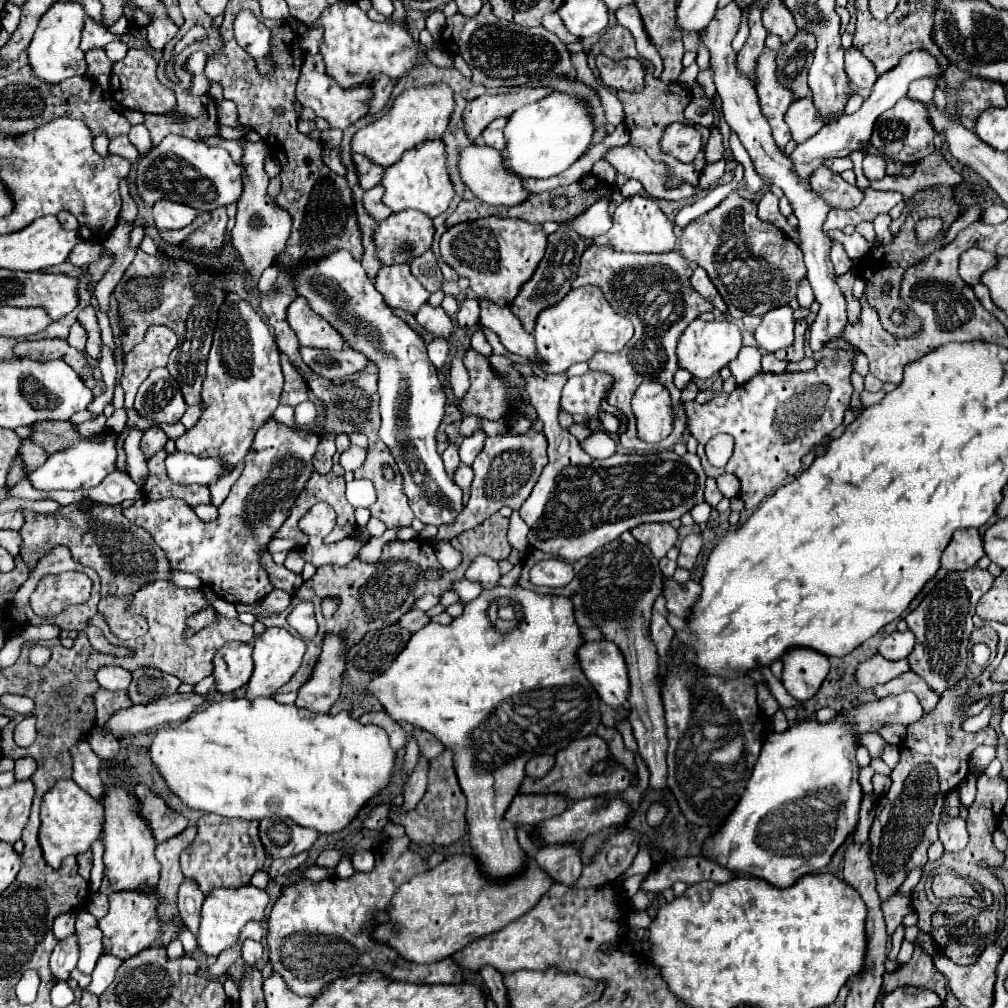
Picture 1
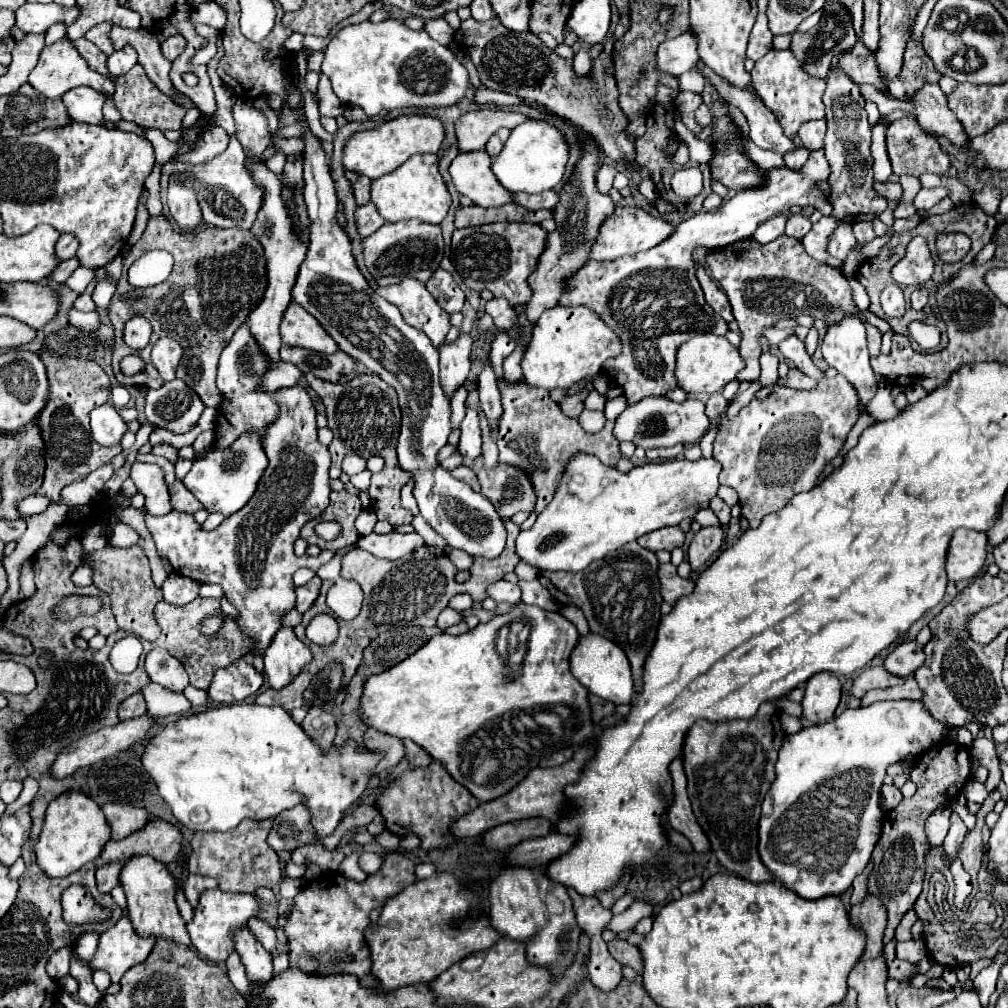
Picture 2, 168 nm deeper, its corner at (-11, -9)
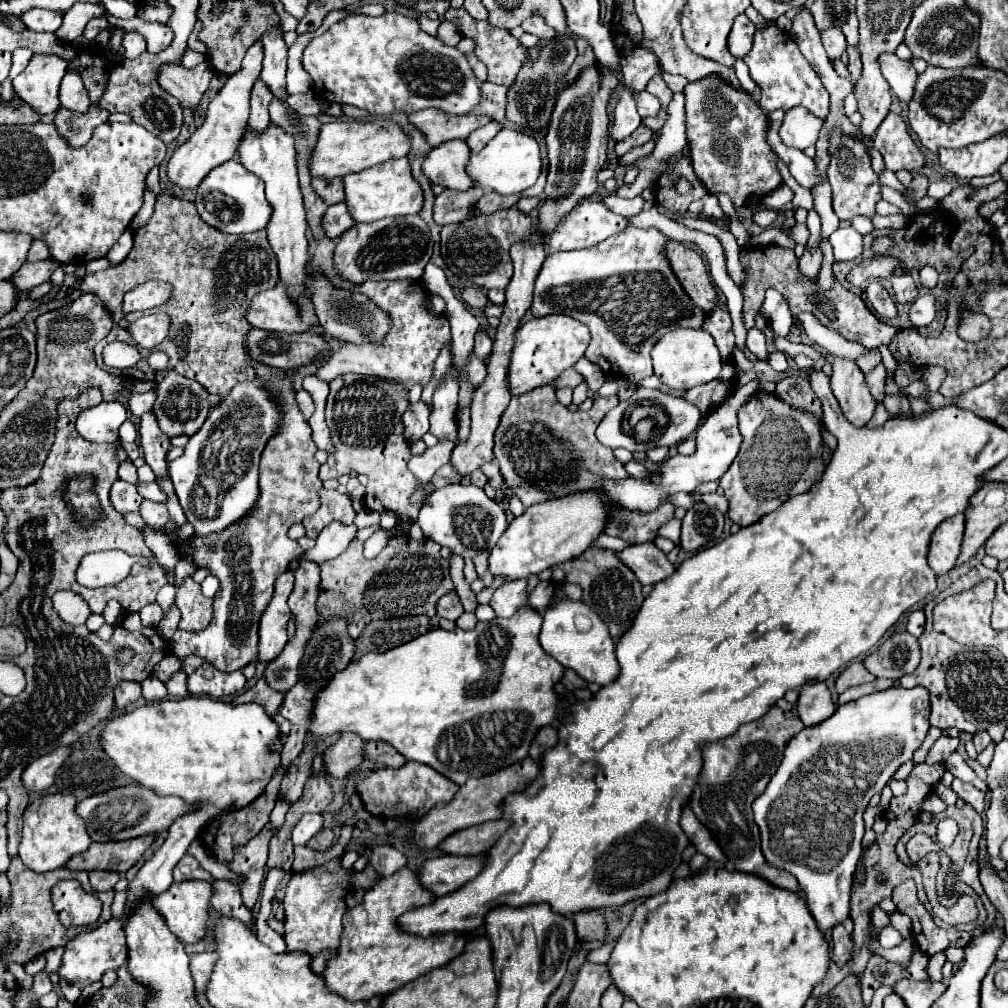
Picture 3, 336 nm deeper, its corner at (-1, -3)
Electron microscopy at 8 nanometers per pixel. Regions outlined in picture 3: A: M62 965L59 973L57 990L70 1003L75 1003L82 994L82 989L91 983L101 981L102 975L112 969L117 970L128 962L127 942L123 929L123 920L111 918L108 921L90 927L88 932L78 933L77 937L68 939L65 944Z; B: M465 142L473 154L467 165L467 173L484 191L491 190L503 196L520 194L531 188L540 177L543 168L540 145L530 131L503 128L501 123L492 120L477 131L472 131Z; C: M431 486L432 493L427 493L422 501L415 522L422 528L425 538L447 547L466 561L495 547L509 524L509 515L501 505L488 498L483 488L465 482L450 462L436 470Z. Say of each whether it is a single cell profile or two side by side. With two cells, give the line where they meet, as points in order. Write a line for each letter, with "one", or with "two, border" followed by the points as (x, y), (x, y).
A: one
B: two, border (503, 128), (488, 142), (473, 154)
C: two, border (465, 482), (449, 482), (433, 488)

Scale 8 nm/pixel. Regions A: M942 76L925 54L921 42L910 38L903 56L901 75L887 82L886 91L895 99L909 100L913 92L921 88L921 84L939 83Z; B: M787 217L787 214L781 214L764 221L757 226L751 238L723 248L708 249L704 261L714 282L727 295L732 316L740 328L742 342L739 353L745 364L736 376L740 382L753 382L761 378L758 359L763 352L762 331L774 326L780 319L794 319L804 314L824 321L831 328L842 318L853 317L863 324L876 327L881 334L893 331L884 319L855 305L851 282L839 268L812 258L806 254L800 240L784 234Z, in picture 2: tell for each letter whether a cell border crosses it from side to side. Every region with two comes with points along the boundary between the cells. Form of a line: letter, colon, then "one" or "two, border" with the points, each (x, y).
A: one
B: two, border (783, 234), (781, 233), (773, 240), (764, 243), (750, 238)

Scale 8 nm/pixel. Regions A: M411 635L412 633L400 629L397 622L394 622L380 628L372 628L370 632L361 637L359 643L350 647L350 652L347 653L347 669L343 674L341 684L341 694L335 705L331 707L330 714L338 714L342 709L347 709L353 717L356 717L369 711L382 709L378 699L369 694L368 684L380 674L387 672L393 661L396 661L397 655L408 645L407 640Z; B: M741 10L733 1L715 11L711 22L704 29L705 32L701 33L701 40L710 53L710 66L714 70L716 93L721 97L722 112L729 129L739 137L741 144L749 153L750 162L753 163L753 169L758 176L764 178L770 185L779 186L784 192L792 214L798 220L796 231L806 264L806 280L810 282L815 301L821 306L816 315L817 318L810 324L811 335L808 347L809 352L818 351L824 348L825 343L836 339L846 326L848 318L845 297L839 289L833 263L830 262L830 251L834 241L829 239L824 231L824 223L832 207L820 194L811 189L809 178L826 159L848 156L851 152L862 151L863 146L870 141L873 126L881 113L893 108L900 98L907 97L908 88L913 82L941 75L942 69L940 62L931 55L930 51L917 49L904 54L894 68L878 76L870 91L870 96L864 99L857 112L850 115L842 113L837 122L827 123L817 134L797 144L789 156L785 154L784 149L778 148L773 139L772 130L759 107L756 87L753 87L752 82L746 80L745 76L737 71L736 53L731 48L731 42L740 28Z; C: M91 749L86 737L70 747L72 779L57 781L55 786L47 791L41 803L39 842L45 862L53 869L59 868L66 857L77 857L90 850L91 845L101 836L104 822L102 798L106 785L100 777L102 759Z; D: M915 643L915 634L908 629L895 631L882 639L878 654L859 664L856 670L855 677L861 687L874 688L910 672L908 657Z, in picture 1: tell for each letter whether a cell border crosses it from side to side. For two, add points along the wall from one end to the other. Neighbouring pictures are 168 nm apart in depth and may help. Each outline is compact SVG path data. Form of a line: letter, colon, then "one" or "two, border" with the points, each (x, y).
A: one
B: two, border (790, 156), (796, 173), (808, 181)
C: two, border (72, 778), (79, 786), (101, 801)
D: two, border (878, 654), (880, 653), (887, 659), (892, 660), (907, 659)

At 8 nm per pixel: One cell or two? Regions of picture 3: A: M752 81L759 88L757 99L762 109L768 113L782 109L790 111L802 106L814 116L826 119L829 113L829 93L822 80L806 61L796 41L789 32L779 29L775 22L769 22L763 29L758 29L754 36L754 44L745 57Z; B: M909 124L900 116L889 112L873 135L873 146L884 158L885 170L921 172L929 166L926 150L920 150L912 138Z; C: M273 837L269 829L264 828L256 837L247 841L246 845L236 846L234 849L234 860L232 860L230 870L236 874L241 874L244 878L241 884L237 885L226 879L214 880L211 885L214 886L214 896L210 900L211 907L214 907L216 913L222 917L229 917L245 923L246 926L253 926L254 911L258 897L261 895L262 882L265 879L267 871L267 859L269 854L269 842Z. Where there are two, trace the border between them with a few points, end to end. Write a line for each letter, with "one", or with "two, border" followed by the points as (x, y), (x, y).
A: one
B: one
C: two, border (238, 885), (241, 901), (253, 911)

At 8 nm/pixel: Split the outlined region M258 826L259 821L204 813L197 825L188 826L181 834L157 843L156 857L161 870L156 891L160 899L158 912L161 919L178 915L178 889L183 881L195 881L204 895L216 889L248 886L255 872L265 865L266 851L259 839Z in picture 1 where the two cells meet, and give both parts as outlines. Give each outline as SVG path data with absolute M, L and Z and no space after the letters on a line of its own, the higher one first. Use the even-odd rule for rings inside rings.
M204 813L196 826L197 836L181 852L180 870L182 877L195 881L204 895L216 889L248 886L255 872L264 868L266 851L258 835L259 821Z
M191 825L181 834L157 843L156 857L161 870L156 891L160 899L158 912L161 919L170 919L173 915L178 915L178 889L179 885L186 881L180 870L180 855L182 850L193 842L197 832L197 826Z

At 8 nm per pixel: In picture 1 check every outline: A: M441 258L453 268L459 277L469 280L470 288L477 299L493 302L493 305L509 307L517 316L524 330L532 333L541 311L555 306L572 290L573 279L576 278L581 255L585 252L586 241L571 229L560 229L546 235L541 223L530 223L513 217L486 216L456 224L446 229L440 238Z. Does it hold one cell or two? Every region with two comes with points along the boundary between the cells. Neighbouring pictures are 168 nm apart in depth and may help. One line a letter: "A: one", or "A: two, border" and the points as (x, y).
A: two, border (548, 235), (543, 257), (531, 277), (507, 306)

